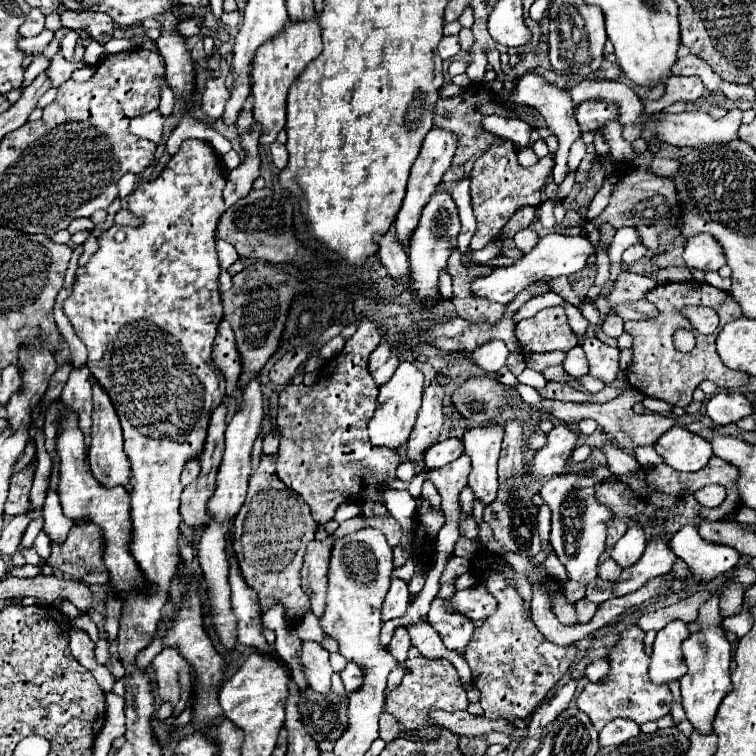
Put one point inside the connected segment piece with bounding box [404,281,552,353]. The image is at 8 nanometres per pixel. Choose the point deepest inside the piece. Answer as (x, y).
(457, 335)

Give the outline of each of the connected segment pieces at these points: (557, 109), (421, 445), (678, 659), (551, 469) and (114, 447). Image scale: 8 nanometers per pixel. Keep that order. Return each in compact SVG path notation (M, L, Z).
M536 73L522 75L510 99L514 103L520 103L520 105L532 105L532 107L536 107L542 113L548 129L556 135L560 147L556 151L556 165L554 165L552 177L554 177L554 183L562 183L566 179L566 175L568 175L568 151L570 151L572 143L582 137L582 131L580 131L580 127L578 127L578 123L574 119L574 103L572 103L572 99L562 89L550 85L548 81L544 81L544 77L536 75Z
M436 373L426 385L424 395L422 395L422 407L416 417L416 425L412 429L410 441L408 441L408 459L410 461L422 461L424 451L438 441L438 435L442 431L444 423L444 413L442 413L442 399L444 399L444 387L440 385L442 375Z
M674 619L656 633L650 661L650 679L654 683L670 683L686 673L686 663L680 651L680 643L690 635L688 623Z
M558 423L550 433L548 433L548 445L538 449L530 471L536 477L548 477L548 475L560 475L564 473L566 459L570 457L572 449L576 447L578 433L572 431L568 425Z
M98 383L92 385L92 395L94 395L94 411L92 411L92 433L90 433L90 451L88 451L92 473L106 487L124 485L130 491L130 465L122 449L122 429L118 415L114 411L108 393L104 393Z

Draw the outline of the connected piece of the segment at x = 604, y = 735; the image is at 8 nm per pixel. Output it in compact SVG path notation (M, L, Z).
M616 719L610 721L602 731L600 731L600 745L602 747L614 747L622 745L630 737L636 737L640 733L640 727L634 721L628 719Z

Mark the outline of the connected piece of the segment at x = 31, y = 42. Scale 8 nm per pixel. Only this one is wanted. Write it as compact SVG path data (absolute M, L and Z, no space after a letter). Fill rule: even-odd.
M44 29L38 37L32 37L32 39L22 39L20 43L18 43L18 47L24 51L24 53L32 53L32 55L38 55L38 53L42 53L48 45L50 45L50 41L54 39L54 33L52 31L48 31L48 29Z

